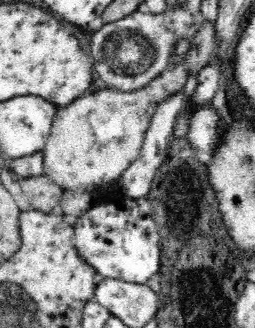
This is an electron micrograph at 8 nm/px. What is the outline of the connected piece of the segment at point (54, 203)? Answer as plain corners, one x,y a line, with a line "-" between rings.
46,174
22,177
17,180
17,184
22,192
32,200
34,210
44,213
58,211
59,200
64,190
60,185
56,185

